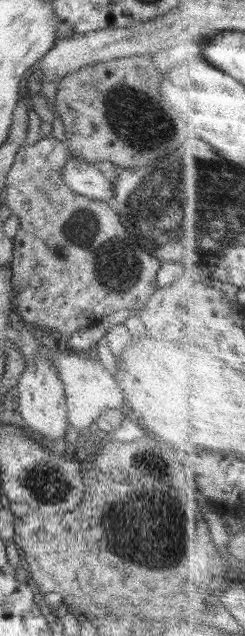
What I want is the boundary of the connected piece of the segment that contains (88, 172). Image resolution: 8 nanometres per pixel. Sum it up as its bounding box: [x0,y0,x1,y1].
[60,158,114,204]

